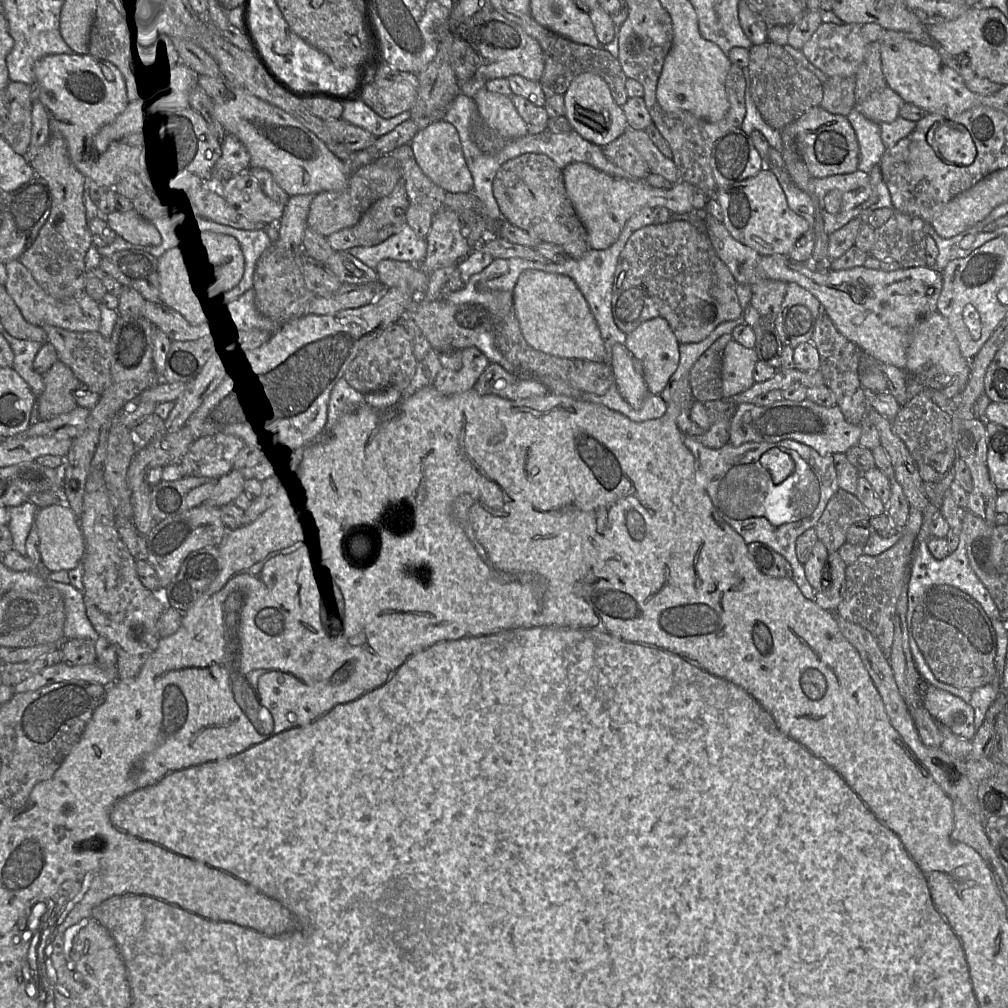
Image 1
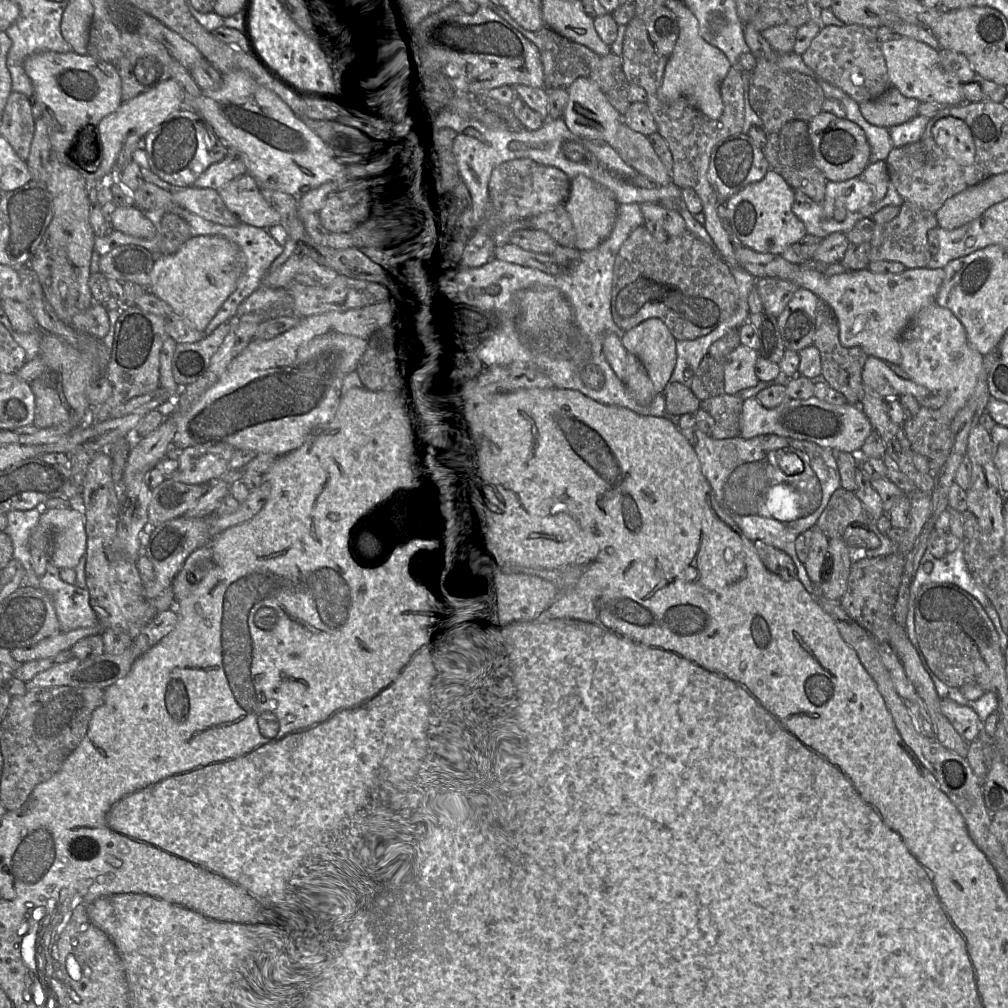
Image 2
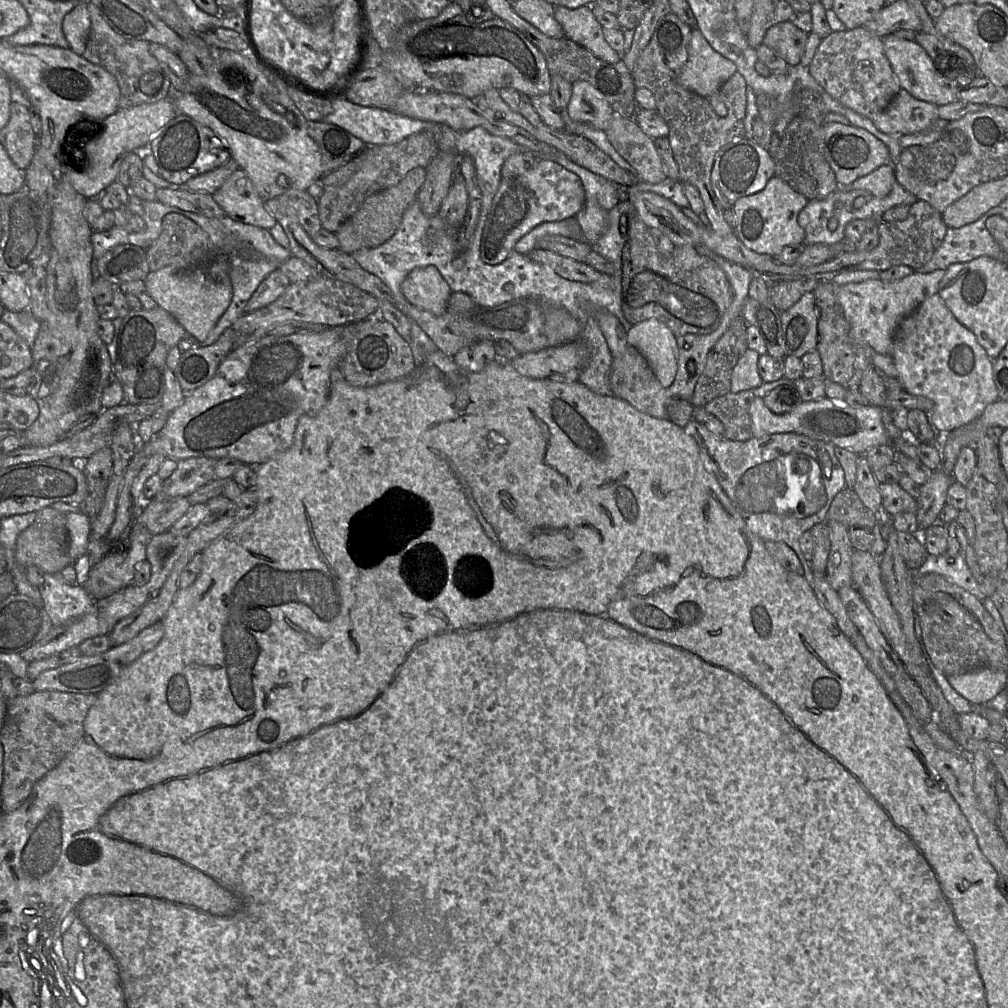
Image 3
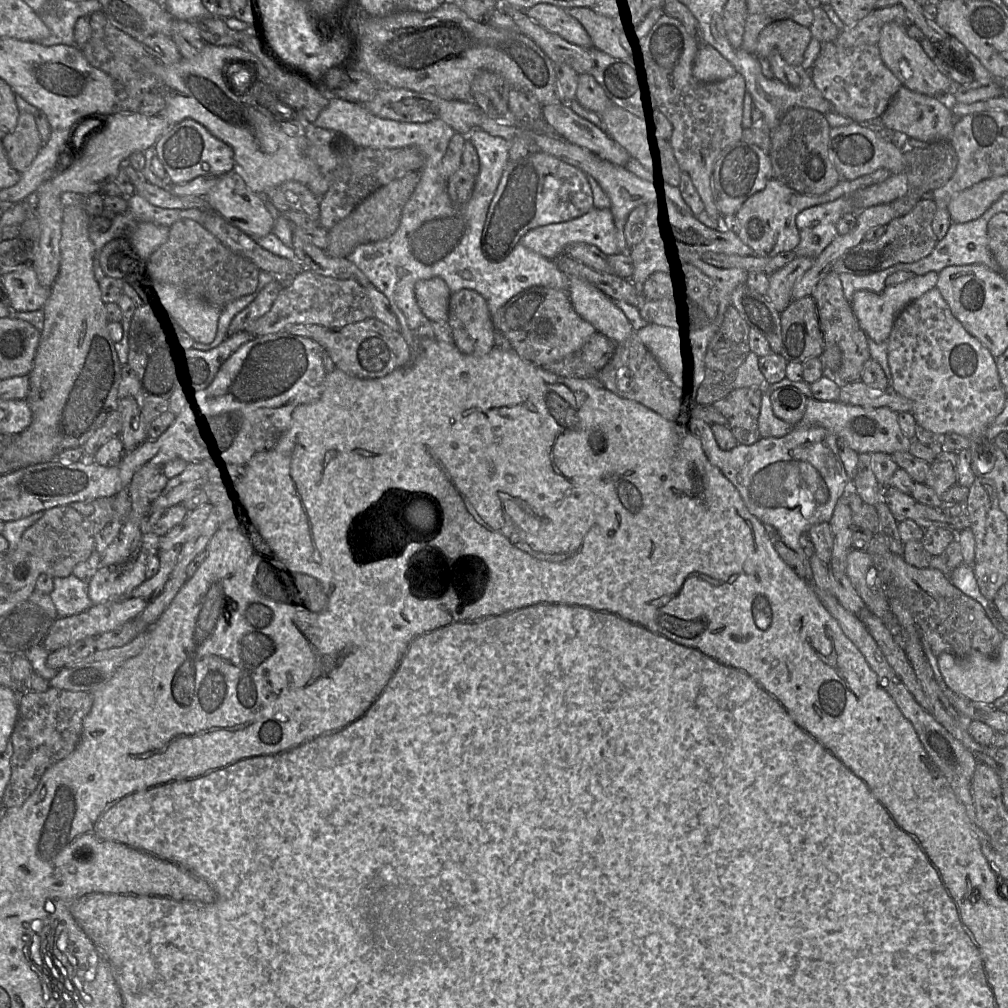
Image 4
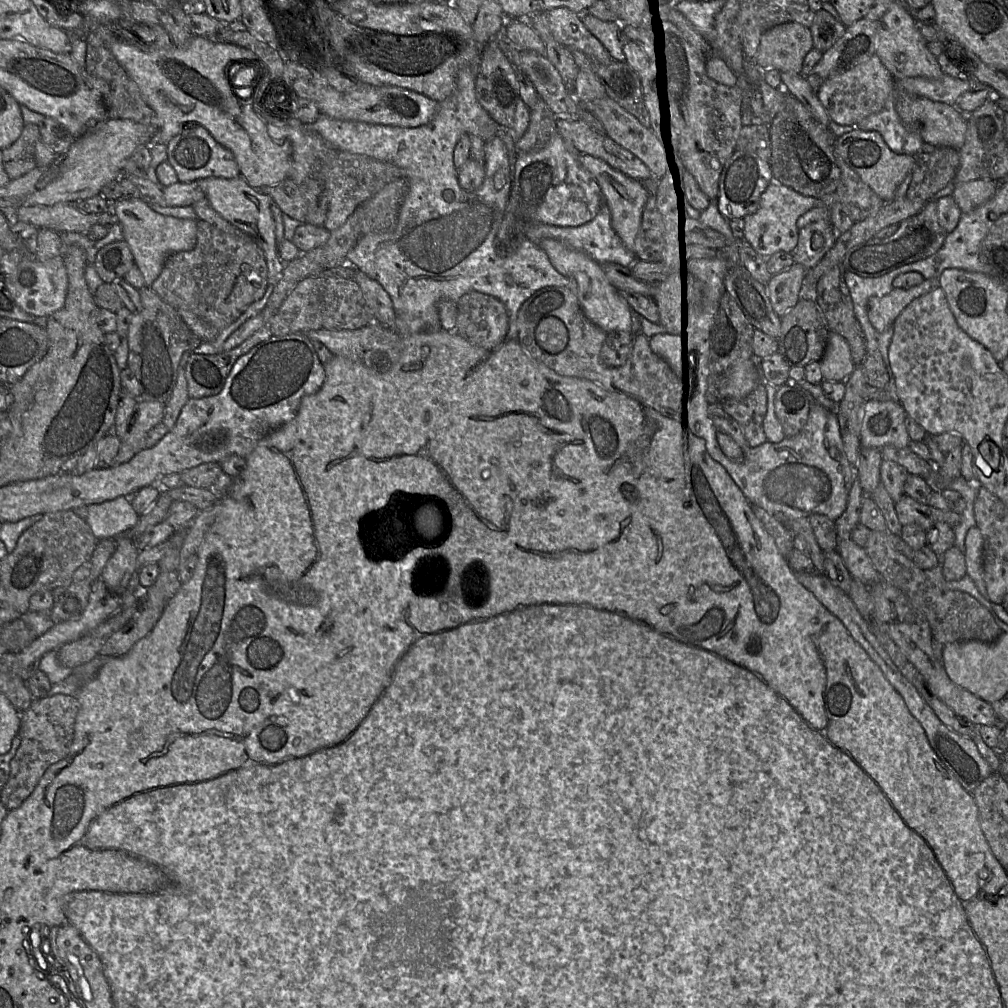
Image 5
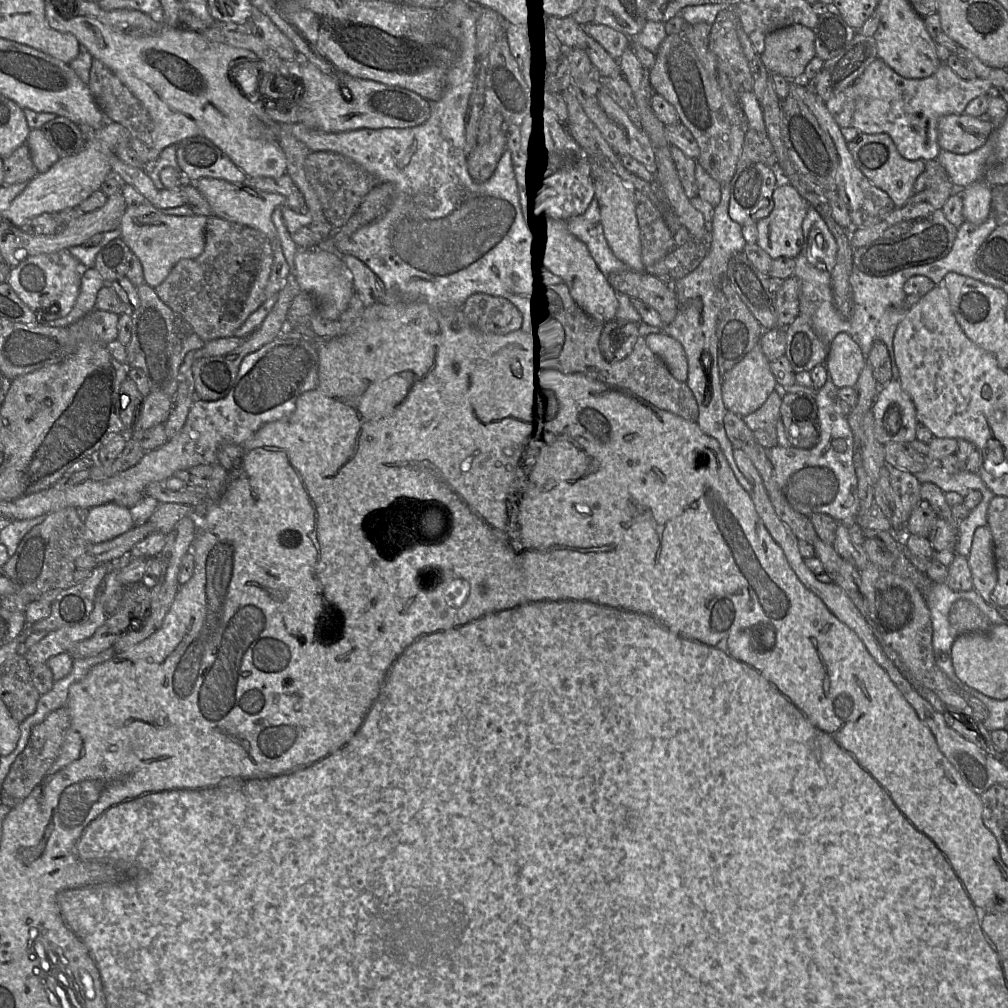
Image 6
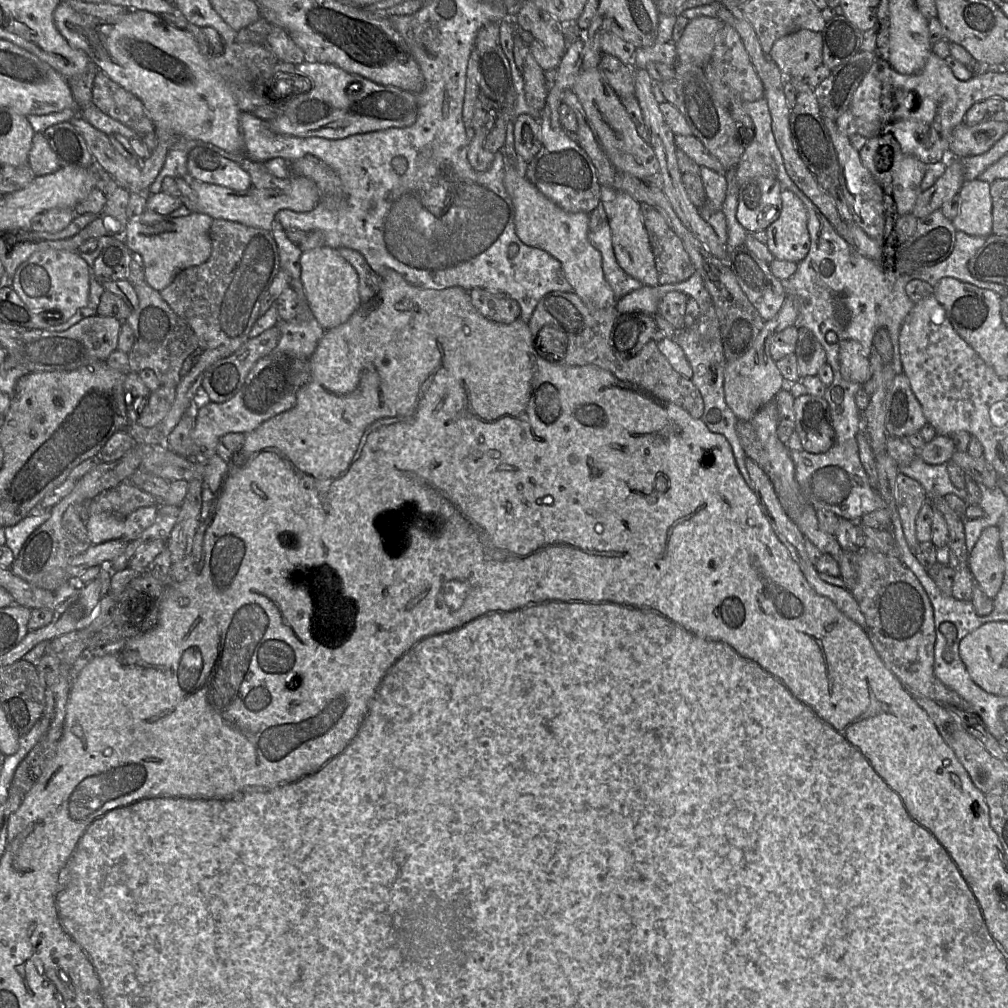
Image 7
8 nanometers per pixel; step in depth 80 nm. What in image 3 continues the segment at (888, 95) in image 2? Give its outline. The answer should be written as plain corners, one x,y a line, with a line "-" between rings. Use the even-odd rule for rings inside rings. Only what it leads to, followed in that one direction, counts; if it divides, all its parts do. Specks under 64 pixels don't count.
901,88
888,106
870,119
880,131
901,136
927,131
940,118
936,104
916,99

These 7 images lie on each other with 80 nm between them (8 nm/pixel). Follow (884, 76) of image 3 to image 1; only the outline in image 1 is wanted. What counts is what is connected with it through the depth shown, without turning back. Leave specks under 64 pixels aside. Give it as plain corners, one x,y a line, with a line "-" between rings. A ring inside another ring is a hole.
822,22
804,44
802,52
811,64
829,77
855,77
858,68
864,61
868,45
869,42
861,33
861,25
837,25

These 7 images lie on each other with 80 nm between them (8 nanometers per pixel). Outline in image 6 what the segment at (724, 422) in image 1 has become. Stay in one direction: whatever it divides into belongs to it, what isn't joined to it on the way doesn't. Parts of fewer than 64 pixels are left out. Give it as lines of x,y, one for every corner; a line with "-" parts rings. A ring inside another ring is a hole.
778,387
755,412
742,417
753,432
756,441
764,448
779,446
776,424
780,420
783,391

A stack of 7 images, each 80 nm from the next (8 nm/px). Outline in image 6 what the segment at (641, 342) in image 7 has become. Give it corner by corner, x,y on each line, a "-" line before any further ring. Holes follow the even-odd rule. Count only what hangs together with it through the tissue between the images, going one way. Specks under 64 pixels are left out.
614,319
604,324
599,346
608,362
625,359
633,350
640,336
639,323

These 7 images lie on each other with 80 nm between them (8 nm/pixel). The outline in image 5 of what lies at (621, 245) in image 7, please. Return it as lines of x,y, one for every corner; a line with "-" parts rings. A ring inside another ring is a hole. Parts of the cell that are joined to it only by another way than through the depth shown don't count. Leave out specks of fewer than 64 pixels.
577,151
577,156
583,167
588,170
598,183
601,193
607,201
611,213
611,225
625,247
633,252
642,212
648,200
648,193
640,180
632,179
621,171
610,166
606,161

